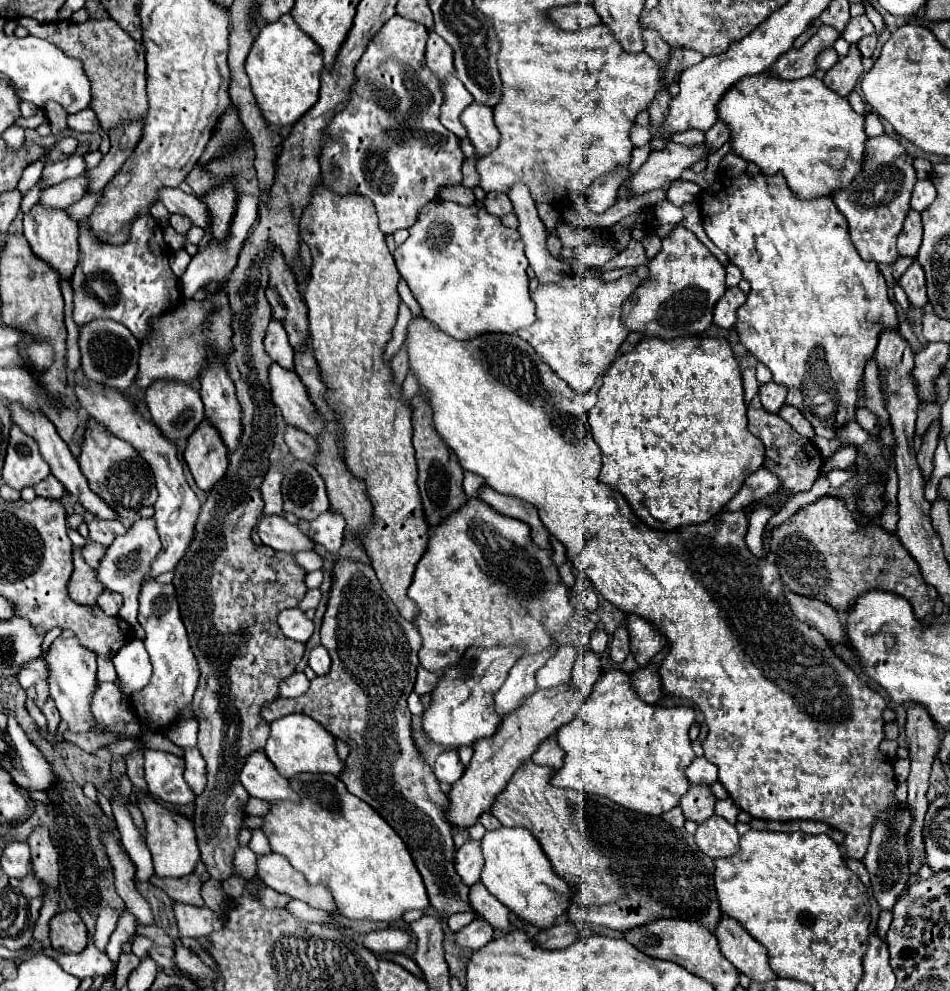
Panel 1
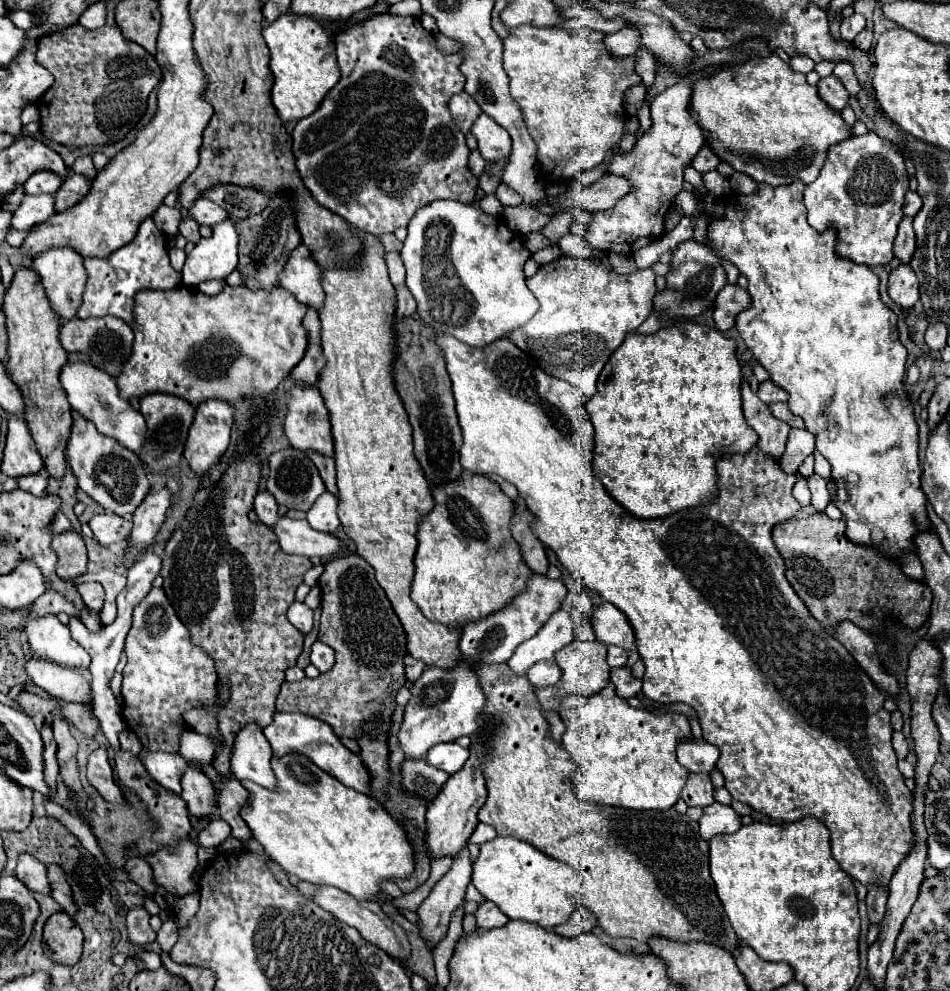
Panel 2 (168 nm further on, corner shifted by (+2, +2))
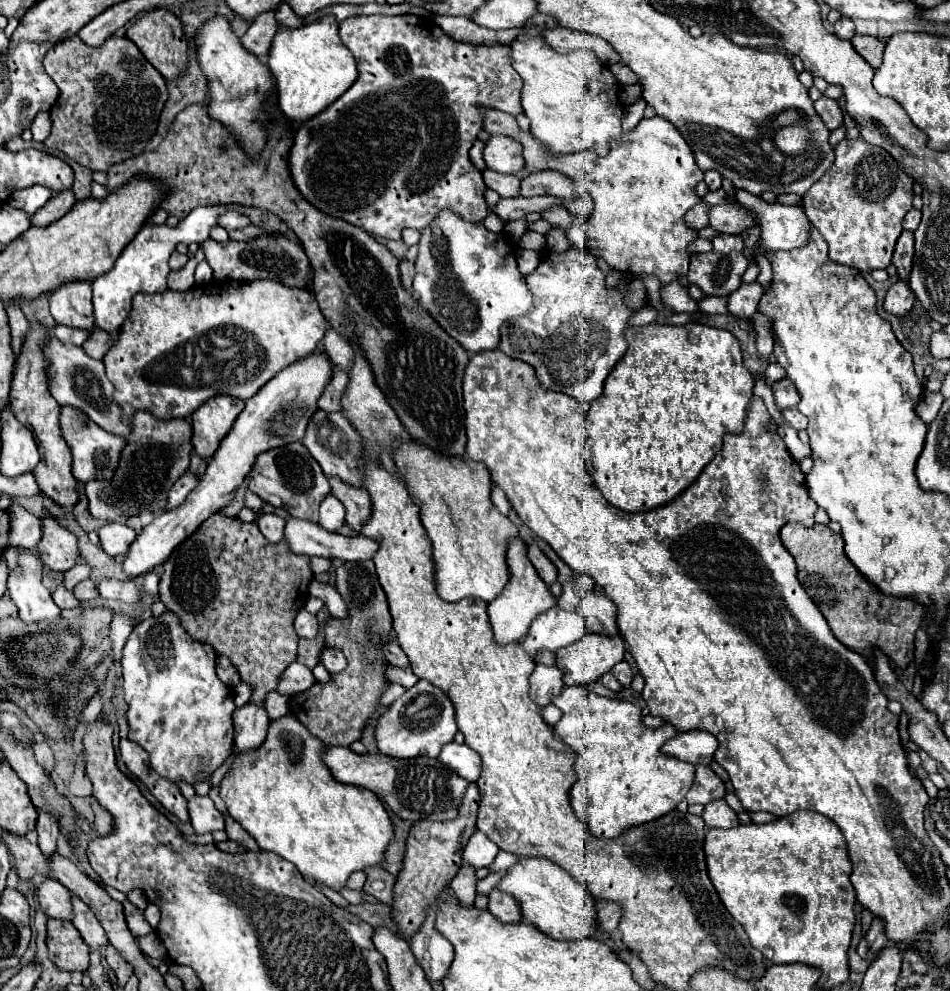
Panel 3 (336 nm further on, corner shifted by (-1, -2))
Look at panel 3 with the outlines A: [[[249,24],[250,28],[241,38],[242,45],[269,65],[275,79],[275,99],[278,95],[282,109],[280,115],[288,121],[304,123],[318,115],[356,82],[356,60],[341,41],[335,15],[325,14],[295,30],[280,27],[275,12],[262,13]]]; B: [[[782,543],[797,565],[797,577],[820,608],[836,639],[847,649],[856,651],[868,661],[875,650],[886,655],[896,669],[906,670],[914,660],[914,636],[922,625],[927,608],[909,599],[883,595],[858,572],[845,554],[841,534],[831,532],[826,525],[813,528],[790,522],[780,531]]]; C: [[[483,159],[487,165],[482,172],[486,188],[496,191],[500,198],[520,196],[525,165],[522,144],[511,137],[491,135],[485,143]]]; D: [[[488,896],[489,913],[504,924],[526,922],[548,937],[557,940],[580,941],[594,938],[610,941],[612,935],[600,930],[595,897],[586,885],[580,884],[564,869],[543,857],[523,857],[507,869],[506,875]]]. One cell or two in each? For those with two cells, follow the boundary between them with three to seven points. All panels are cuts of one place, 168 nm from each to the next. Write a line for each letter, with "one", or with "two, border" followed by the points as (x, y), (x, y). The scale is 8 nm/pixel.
A: two, border (280, 27), (272, 38), (272, 44), (268, 50), (266, 60)
B: one
C: two, border (487, 169), (490, 168), (500, 173), (518, 173), (520, 175)
D: two, border (496, 888), (512, 896), (518, 902), (523, 921)

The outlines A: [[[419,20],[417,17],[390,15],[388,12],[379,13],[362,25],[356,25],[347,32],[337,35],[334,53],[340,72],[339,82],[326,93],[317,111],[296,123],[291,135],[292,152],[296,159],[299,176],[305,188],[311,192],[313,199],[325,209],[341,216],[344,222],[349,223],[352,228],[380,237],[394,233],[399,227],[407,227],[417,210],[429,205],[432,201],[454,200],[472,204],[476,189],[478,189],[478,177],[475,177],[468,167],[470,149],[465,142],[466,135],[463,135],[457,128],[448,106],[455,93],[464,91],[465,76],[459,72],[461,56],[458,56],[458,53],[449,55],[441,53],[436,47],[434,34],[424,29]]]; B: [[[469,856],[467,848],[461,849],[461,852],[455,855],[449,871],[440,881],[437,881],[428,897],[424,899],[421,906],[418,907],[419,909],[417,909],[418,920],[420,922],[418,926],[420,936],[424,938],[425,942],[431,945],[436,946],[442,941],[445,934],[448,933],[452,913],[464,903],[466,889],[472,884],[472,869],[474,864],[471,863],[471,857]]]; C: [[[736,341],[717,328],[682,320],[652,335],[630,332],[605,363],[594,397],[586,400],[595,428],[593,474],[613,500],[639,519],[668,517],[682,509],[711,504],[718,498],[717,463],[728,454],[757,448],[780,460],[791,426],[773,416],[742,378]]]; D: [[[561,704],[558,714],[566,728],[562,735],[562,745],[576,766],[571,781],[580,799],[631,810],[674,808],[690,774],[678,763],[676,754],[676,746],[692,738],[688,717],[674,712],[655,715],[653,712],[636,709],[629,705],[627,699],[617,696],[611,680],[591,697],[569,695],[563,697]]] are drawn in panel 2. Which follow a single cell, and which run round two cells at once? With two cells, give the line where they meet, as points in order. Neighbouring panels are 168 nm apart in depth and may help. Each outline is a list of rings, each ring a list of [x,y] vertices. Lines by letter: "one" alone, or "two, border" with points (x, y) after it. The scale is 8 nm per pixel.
A: one
B: one
C: two, border (744, 379), (740, 385), (741, 408), (746, 423), (757, 436), (756, 445)
D: one

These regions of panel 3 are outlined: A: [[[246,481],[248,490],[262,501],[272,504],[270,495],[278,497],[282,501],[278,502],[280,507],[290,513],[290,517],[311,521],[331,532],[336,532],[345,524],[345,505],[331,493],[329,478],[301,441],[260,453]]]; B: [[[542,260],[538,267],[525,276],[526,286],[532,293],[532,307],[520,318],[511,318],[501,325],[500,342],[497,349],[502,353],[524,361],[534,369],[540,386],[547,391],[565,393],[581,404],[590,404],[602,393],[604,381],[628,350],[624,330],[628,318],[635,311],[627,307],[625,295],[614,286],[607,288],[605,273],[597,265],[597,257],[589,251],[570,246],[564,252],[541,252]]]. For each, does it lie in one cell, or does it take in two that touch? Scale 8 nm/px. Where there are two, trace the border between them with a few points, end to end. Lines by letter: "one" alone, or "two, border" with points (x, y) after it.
A: two, border (330, 491), (319, 504), (318, 523)
B: one

